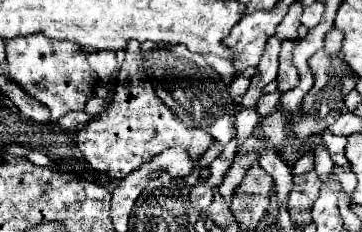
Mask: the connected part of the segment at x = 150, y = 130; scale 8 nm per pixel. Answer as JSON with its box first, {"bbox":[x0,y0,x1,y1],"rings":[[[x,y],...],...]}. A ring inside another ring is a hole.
{"bbox":[77,42,213,180],"rings":[[[129,42],[125,48],[125,62],[119,68],[113,98],[107,102],[105,112],[93,116],[77,134],[77,146],[93,170],[117,180],[125,178],[129,172],[137,170],[143,162],[151,160],[165,148],[183,146],[193,158],[199,158],[213,142],[201,128],[189,128],[183,124],[179,116],[155,96],[147,74],[136,67],[139,62],[139,42]]]}

